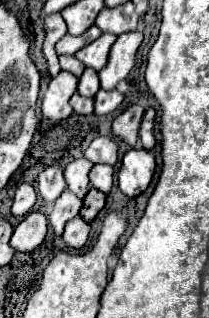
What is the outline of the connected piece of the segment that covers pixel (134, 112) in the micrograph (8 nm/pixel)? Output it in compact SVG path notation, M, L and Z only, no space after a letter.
M130 105L124 113L120 113L112 121L112 135L124 141L126 145L134 147L138 141L138 129L140 129L140 119L144 115L144 107L140 105Z

